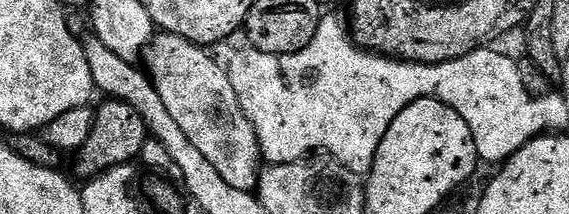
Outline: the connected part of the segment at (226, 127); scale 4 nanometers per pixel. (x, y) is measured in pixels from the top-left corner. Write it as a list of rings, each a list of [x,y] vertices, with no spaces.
[[[158,33],[146,46],[144,67],[156,93],[160,93],[160,101],[164,101],[176,125],[184,129],[188,141],[200,149],[201,155],[232,189],[253,192],[264,166],[256,129],[252,129],[252,121],[248,121],[240,97],[236,97],[236,89],[232,89],[229,70],[223,64],[221,67],[210,54],[207,48],[184,37]]]

